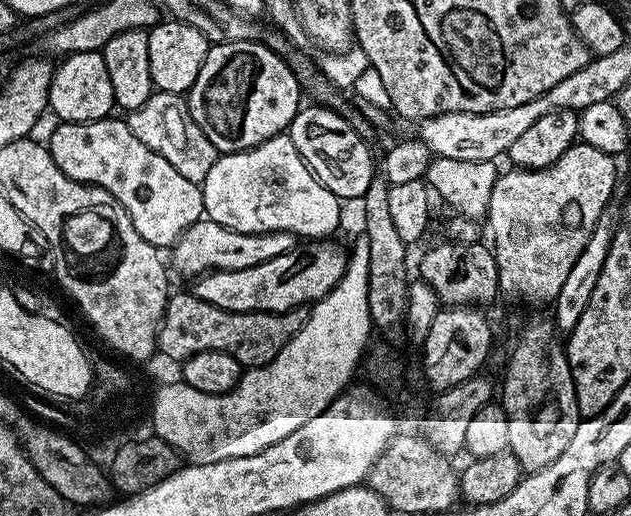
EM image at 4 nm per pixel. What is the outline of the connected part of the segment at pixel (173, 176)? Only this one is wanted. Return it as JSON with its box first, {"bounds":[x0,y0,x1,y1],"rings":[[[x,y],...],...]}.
{"bounds":[49,120,204,247],"rings":[[[115,120],[56,124],[49,140],[53,163],[57,163],[69,179],[112,193],[133,219],[133,227],[137,227],[141,239],[156,247],[174,246],[179,236],[204,216],[203,190],[161,159],[157,151],[149,151],[149,147],[129,131],[126,120]]]}

